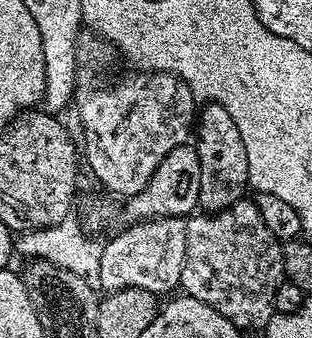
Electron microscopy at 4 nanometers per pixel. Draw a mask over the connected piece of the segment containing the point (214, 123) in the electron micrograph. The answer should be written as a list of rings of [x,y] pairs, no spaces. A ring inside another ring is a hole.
[[[210,101],[197,111],[197,126],[193,131],[193,146],[197,161],[201,163],[201,189],[198,191],[199,207],[208,214],[215,214],[244,198],[249,191],[249,161],[245,141],[237,130],[237,121],[229,117],[229,109]]]

